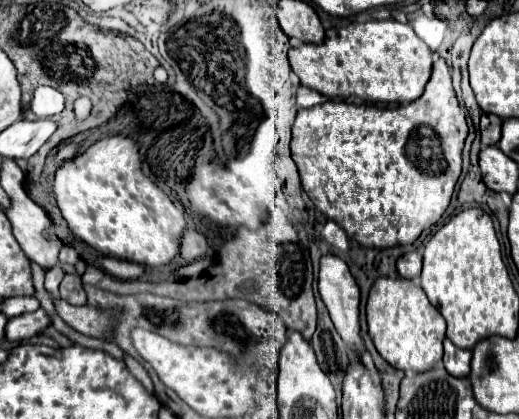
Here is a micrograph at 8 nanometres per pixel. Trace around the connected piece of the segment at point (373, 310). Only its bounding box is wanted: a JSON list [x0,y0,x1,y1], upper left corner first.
[368,278,446,372]

